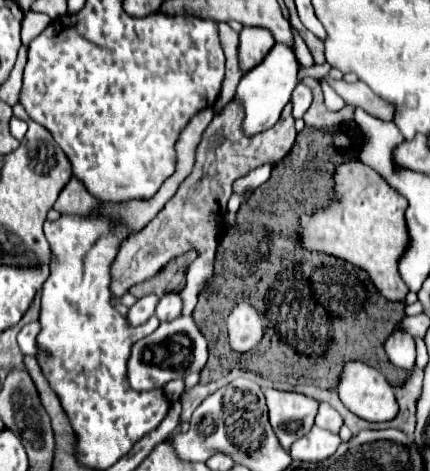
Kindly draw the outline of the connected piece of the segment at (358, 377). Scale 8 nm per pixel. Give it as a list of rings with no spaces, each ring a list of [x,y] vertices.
[[[346,362],[342,372],[340,372],[340,382],[338,382],[338,394],[342,404],[356,416],[368,420],[368,422],[386,422],[392,420],[398,414],[398,404],[392,392],[392,386],[388,384],[388,380],[374,370],[372,366],[364,364],[364,362]]]

